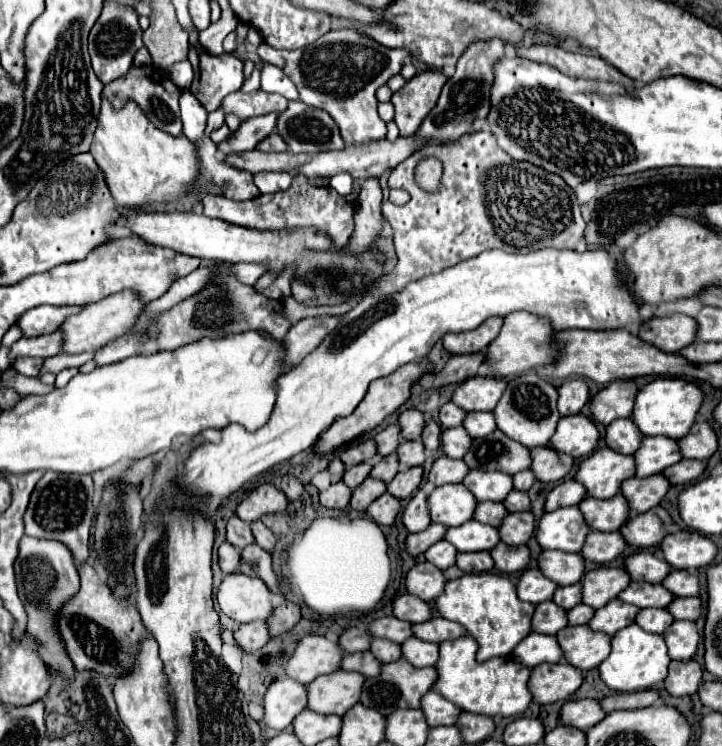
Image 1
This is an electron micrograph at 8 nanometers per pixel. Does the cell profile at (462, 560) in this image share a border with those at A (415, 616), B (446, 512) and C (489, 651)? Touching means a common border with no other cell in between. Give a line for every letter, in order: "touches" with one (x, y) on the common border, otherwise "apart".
A: apart
B: apart
C: touches (480, 572)

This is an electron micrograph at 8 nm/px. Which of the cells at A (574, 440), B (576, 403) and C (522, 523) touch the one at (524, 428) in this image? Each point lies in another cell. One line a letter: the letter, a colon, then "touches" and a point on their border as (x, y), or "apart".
A: touches (554, 430)
B: touches (556, 401)
C: apart

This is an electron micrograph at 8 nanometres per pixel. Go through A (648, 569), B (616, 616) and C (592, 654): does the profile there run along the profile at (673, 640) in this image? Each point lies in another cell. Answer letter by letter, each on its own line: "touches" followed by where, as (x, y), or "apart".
A: apart
B: apart
C: apart

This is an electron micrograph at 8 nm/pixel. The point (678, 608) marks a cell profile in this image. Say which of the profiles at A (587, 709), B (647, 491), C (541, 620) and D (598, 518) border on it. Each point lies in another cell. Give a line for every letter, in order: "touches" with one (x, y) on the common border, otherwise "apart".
A: apart
B: apart
C: apart
D: apart

